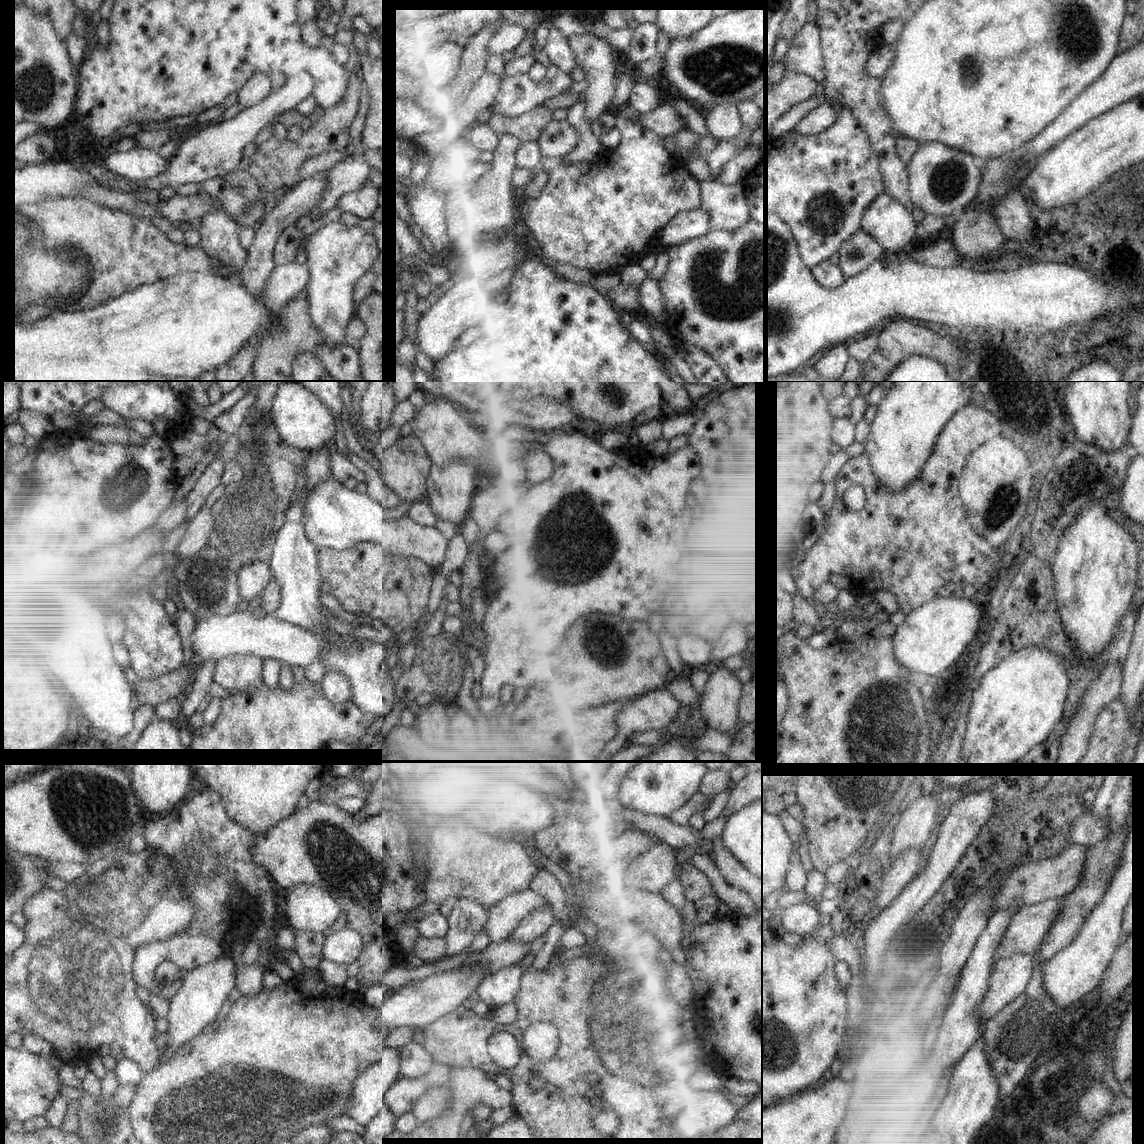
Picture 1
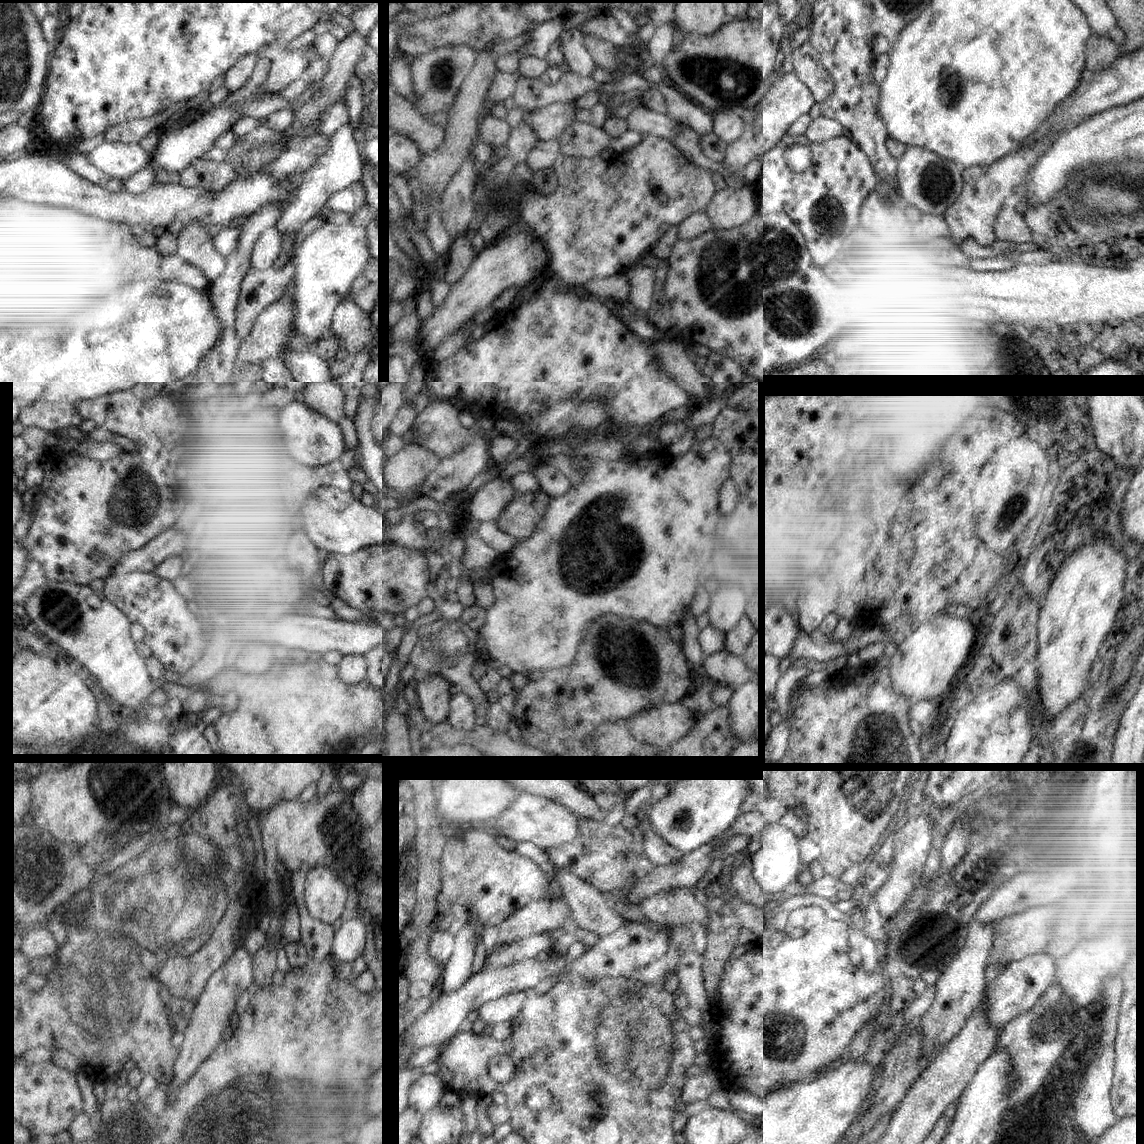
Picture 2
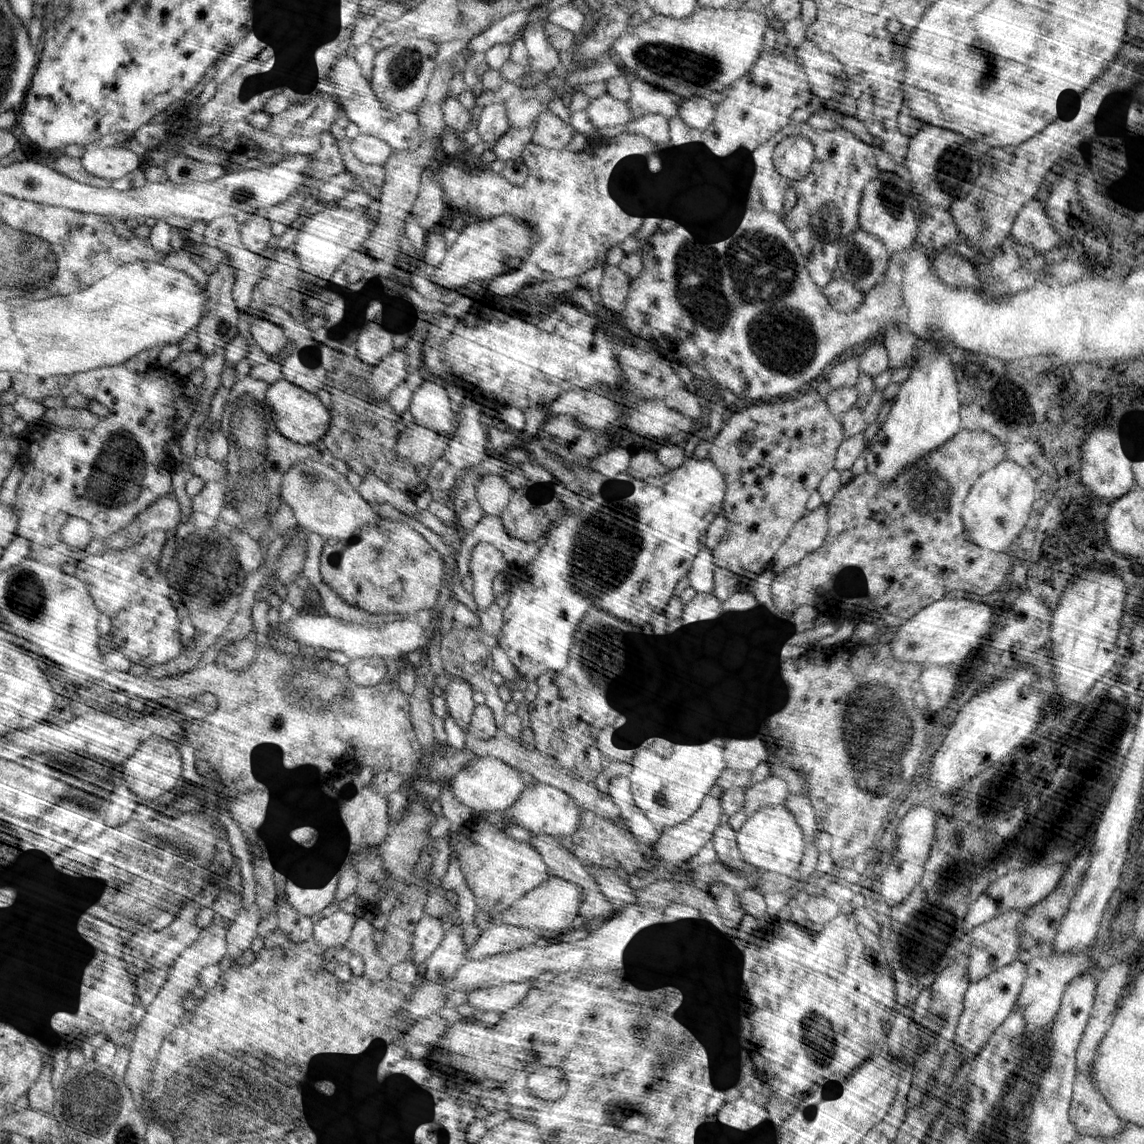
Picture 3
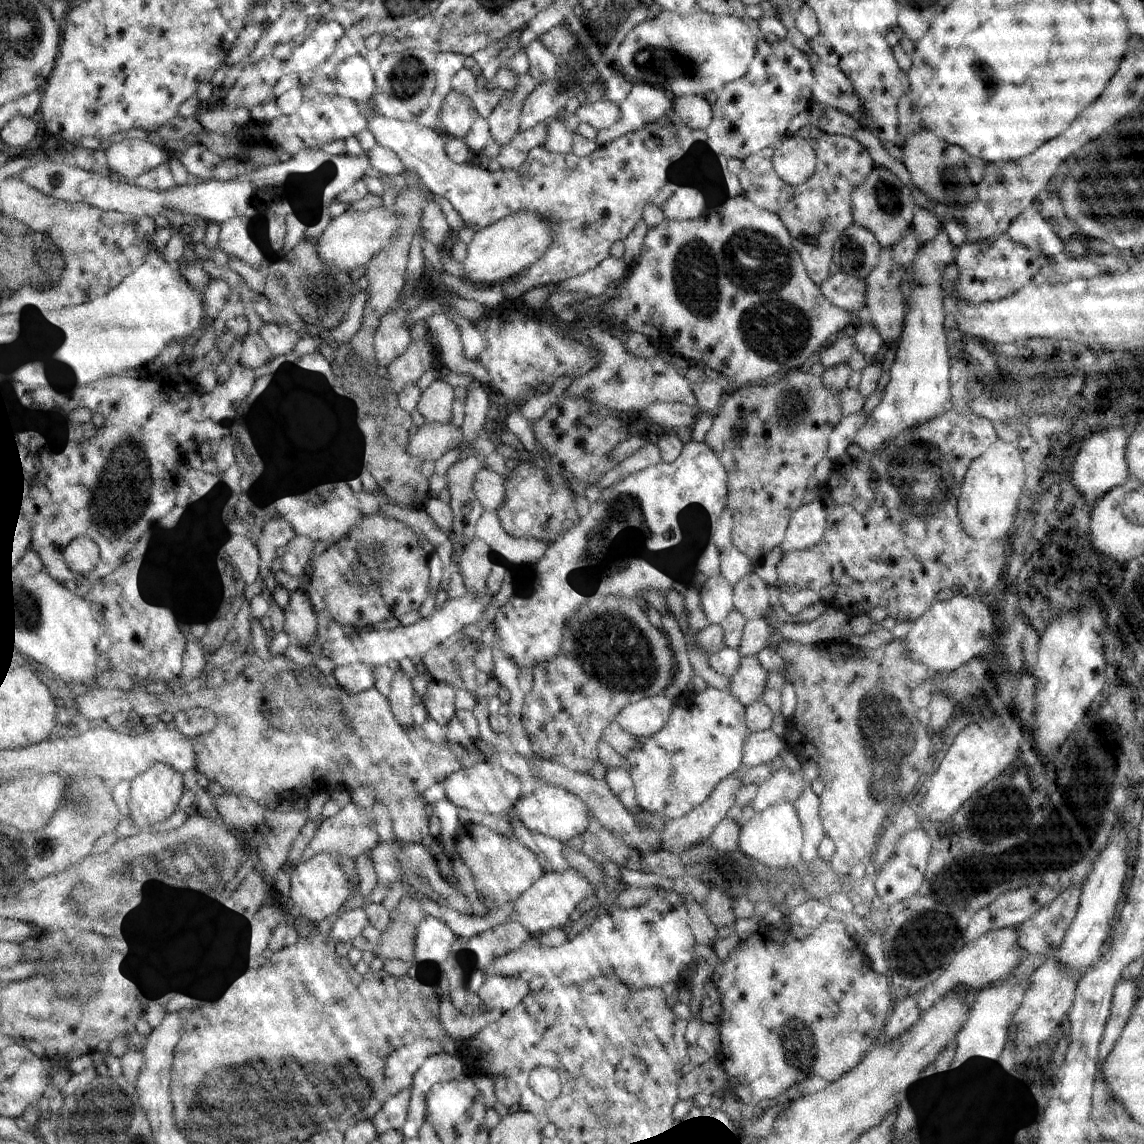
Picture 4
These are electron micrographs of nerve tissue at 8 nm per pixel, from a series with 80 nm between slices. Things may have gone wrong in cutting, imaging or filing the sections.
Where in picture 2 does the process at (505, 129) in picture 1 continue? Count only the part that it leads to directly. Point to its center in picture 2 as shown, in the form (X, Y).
(550, 123)

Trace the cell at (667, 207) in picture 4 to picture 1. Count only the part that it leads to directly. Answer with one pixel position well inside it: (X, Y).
(727, 206)

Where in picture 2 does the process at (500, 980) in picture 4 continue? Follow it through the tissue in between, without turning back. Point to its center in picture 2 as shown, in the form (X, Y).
(508, 1007)

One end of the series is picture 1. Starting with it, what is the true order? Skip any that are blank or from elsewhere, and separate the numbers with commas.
1, 2, 3, 4

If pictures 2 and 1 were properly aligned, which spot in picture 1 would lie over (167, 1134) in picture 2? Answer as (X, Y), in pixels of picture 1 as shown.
(146, 1123)

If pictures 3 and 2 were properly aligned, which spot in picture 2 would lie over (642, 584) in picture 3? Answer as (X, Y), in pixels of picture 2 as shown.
(660, 573)

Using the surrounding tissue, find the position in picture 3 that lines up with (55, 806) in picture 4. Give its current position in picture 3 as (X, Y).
(49, 791)

